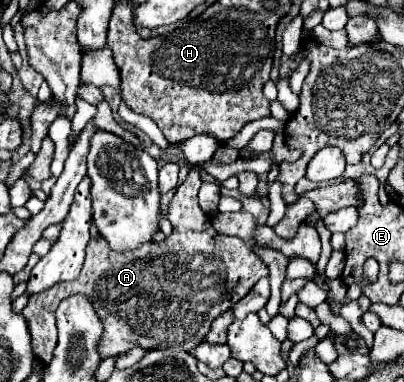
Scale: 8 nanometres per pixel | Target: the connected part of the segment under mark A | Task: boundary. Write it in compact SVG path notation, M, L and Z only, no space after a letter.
M194 166L188 174L188 178L178 186L170 210L168 210L168 220L172 222L174 230L172 236L168 236L162 244L150 242L140 246L134 252L114 252L108 248L104 238L90 240L86 246L86 260L82 266L82 272L76 280L72 282L60 282L54 288L48 288L40 294L32 294L28 300L28 306L22 310L24 318L30 324L30 334L32 334L32 350L34 356L48 364L56 346L56 306L60 304L62 298L68 298L72 294L84 292L90 298L94 298L94 306L104 320L104 336L100 340L100 356L118 356L122 352L128 352L136 346L144 350L154 350L154 348L172 348L172 350L184 350L190 352L196 348L200 342L204 342L210 324L216 316L224 314L228 308L232 308L240 298L244 298L252 286L268 276L266 264L240 240L240 238L228 238L218 232L214 232L210 216L200 208L198 204L198 188L202 184L200 172L204 172L204 166Z

